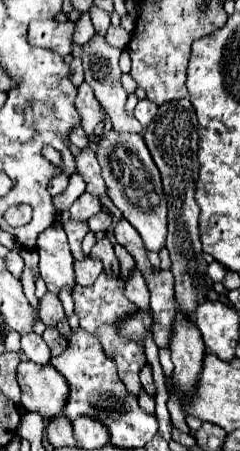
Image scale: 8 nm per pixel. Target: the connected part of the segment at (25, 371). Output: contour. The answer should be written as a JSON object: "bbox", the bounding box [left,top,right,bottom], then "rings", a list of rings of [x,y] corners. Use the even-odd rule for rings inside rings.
{"bbox":[16,359,68,419],"rings":[[[24,359],[16,367],[16,379],[22,391],[20,405],[26,411],[36,411],[44,419],[62,413],[68,397],[68,383],[56,369],[52,369],[52,365],[40,367]]]}

